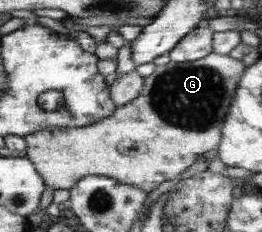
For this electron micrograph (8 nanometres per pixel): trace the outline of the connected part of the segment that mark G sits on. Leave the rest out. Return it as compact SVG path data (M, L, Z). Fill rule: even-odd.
M215 52L197 61L177 63L170 60L157 66L146 78L141 95L132 103L118 107L112 117L87 127L51 126L28 133L24 137L27 142L26 157L36 165L45 185L54 189L70 190L80 179L101 174L148 192L153 191L161 183L187 171L195 163L197 155L219 148L224 137L223 123L246 68L241 60Z

